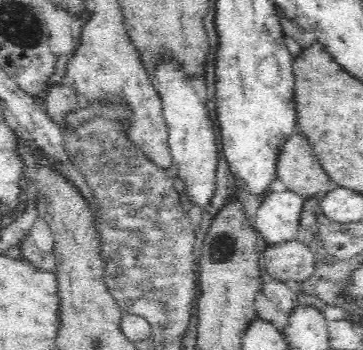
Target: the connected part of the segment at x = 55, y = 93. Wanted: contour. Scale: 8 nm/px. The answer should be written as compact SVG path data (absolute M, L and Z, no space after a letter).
M50 87L44 96L48 116L60 127L67 127L67 115L77 112L81 107L77 101L74 87Z

